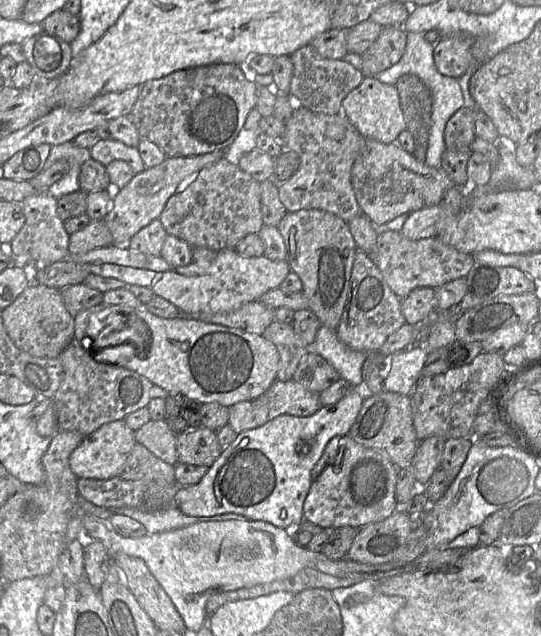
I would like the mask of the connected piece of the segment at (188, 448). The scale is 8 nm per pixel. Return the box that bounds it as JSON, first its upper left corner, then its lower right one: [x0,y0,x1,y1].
[176,427,221,468]

